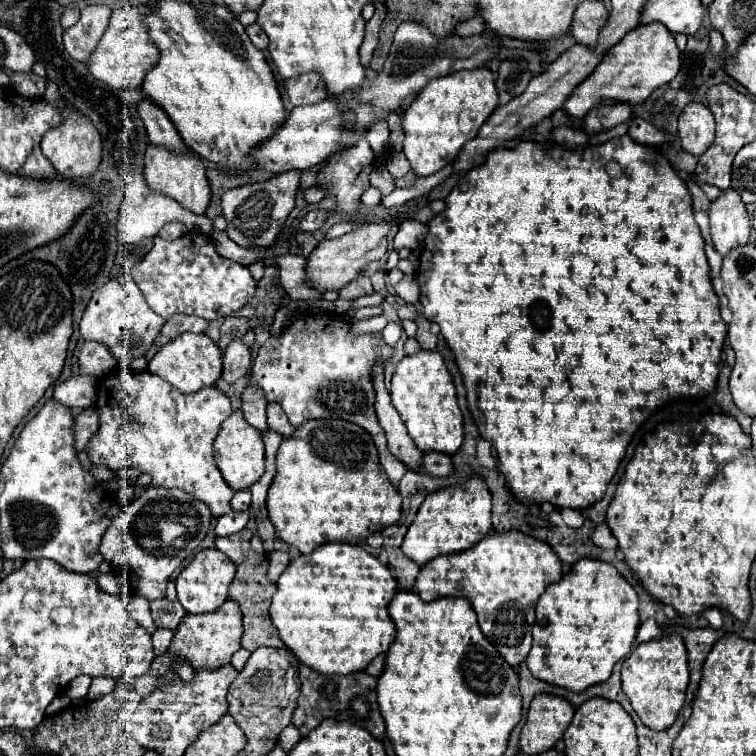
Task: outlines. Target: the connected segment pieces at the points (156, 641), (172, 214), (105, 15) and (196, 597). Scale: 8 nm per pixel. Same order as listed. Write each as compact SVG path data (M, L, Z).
M156 630L156 632L152 634L154 654L156 654L156 656L164 654L164 650L170 646L170 640L172 640L172 632L170 632L170 630Z
M130 174L130 178L126 178L126 200L122 204L122 212L120 212L120 220L118 220L118 240L122 244L138 244L144 240L150 240L154 236L158 236L158 232L174 222L180 220L182 224L186 224L189 232L198 231L206 236L214 236L214 224L208 216L196 216L190 210L184 210L182 206L178 206L178 202L150 190L144 182L142 174Z
M86 6L80 14L80 20L62 34L66 52L74 60L86 62L88 54L94 50L104 30L108 28L108 22L110 22L108 6Z
M218 548L200 550L194 556L194 560L176 578L178 602L190 614L214 612L218 606L222 606L228 600L228 586L234 580L234 574L236 574L236 564L224 552L220 552Z

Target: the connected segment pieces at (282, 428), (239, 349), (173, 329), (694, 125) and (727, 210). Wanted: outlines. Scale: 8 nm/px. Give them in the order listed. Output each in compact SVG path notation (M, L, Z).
M278 402L268 404L268 426L270 430L280 432L282 436L290 436L294 432L294 428L286 422L286 414Z
M238 338L238 340L232 340L230 346L226 348L224 352L224 372L222 372L222 378L232 384L236 382L238 378L242 378L248 368L250 368L250 348L246 348L246 344Z
M176 314L166 324L162 326L162 334L168 338L176 338L182 332L204 332L208 322L198 316L186 316L186 314Z
M690 102L678 116L678 136L682 150L700 156L714 142L714 116L706 104Z
M734 190L722 192L718 200L710 206L710 236L714 248L726 256L734 248L748 244L750 238L750 218L746 204L734 194Z

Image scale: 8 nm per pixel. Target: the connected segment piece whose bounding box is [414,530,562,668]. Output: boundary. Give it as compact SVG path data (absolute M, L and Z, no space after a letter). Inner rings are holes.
M520 530L488 532L476 546L442 554L420 568L414 588L424 600L438 596L464 596L472 602L484 636L496 646L504 660L514 668L526 660L532 646L534 608L548 584L562 578L562 562L556 552Z

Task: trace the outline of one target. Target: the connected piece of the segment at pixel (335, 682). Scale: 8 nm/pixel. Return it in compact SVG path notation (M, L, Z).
M300 666L300 684L302 686L298 696L298 708L294 712L292 724L300 730L302 736L306 736L312 728L316 728L324 718L356 724L360 728L366 728L376 738L384 736L386 726L376 704L376 678L364 672L356 672L348 676L326 676L310 670L308 666Z

